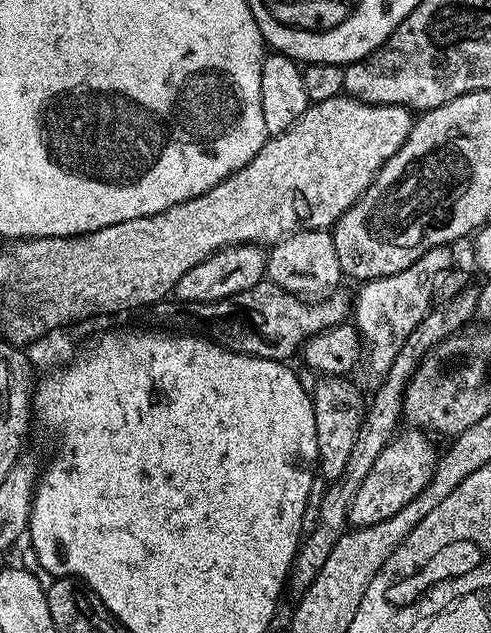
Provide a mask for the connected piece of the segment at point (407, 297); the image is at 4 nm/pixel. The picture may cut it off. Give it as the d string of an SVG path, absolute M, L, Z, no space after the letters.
M449 245L432 247L420 254L412 267L404 267L404 271L396 275L365 282L359 288L362 290L358 298L352 301L352 324L362 338L364 361L370 364L372 372L377 375L388 372L408 335L416 331L416 323L420 323L420 319L430 312L435 304L434 292L440 279L455 268L454 251Z

